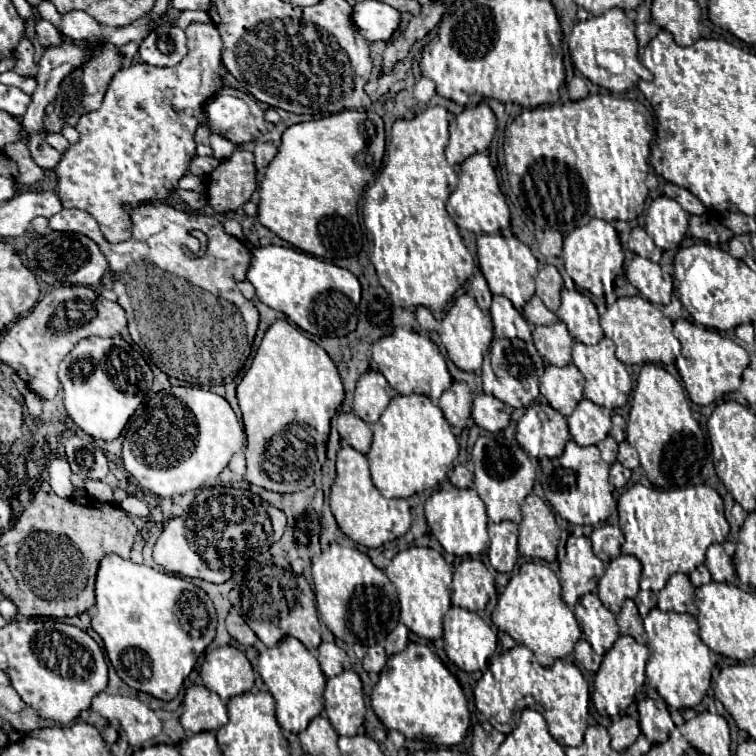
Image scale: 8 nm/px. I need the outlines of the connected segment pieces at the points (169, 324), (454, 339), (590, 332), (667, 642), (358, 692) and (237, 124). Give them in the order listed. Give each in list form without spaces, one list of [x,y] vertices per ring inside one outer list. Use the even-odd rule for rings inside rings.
[[[148,202],[132,208],[132,240],[124,244],[110,244],[104,240],[98,228],[92,228],[90,214],[78,208],[62,208],[58,214],[50,218],[50,228],[58,232],[78,232],[92,238],[102,254],[108,258],[108,268],[114,276],[114,292],[118,296],[118,304],[128,314],[128,330],[130,338],[148,352],[150,360],[156,368],[166,372],[172,378],[184,380],[192,386],[214,386],[214,384],[230,384],[238,372],[244,368],[254,334],[258,328],[258,310],[256,306],[242,296],[238,290],[238,282],[246,278],[246,270],[250,266],[252,254],[250,250],[234,236],[226,234],[224,226],[204,214],[190,214],[172,208],[166,202]],[[190,230],[202,230],[208,236],[206,254],[202,258],[186,258],[182,252],[184,236]]]
[[[462,294],[454,300],[452,308],[446,312],[446,316],[440,322],[440,340],[448,352],[448,358],[466,372],[478,372],[482,366],[482,358],[492,342],[492,320],[488,314],[476,306],[476,300],[468,294]]]
[[[562,290],[562,304],[556,316],[566,324],[570,336],[582,344],[596,344],[604,338],[596,306],[578,290]]]
[[[654,608],[644,618],[644,628],[648,634],[650,660],[646,662],[646,678],[666,700],[670,708],[692,708],[696,706],[710,688],[710,648],[702,642],[698,632],[698,622],[692,614],[662,612]]]
[[[346,670],[326,680],[324,712],[340,736],[354,736],[364,722],[366,704],[362,680],[354,670]]]
[[[234,88],[216,92],[206,108],[206,116],[206,124],[214,134],[238,146],[258,140],[260,126],[264,124],[264,110],[256,98]]]

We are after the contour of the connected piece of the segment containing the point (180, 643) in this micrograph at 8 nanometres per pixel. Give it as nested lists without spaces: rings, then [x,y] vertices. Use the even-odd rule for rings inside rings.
[[[106,554],[96,574],[96,616],[92,618],[92,630],[102,638],[104,650],[124,684],[166,702],[178,694],[198,654],[214,640],[216,612],[208,594],[186,578]]]

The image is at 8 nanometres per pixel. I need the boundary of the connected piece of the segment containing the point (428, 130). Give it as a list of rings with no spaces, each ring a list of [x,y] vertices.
[[[432,106],[432,108],[426,108],[424,112],[416,114],[412,120],[396,120],[394,126],[392,126],[392,140],[390,140],[390,148],[388,148],[388,162],[384,166],[384,170],[380,172],[380,176],[374,180],[372,186],[366,188],[366,194],[364,194],[364,208],[362,208],[362,218],[364,218],[364,224],[368,228],[368,240],[370,240],[370,262],[374,264],[378,278],[380,278],[380,284],[386,288],[386,292],[390,294],[392,302],[396,306],[402,306],[402,308],[418,308],[418,306],[426,306],[434,312],[440,312],[446,308],[446,304],[452,300],[454,292],[468,280],[468,276],[472,274],[472,268],[474,268],[474,258],[472,254],[468,252],[468,248],[464,246],[462,242],[462,236],[458,232],[458,226],[452,222],[452,218],[448,216],[446,212],[446,200],[448,196],[452,194],[452,190],[456,188],[458,184],[458,176],[454,172],[454,168],[448,164],[446,160],[446,144],[448,144],[448,110],[442,108],[442,106]]]

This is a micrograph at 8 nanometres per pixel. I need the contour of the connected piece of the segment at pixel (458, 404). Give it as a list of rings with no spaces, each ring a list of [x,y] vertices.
[[[452,382],[452,386],[440,396],[438,404],[452,426],[466,428],[472,410],[472,390],[466,382]]]

